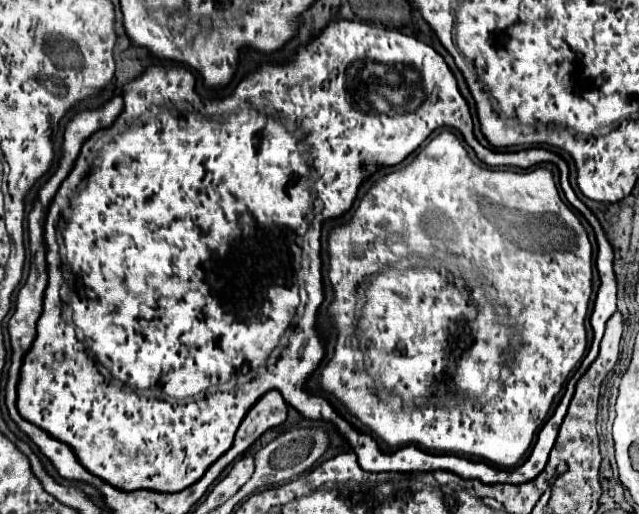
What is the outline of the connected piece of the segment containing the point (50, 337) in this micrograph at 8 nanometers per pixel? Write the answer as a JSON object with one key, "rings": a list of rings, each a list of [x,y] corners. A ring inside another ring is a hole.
{"rings":[[[334,21],[334,23],[330,23],[330,25],[328,25],[328,27],[326,27],[326,29],[324,29],[324,31],[322,31],[322,33],[320,33],[320,35],[318,35],[318,37],[316,37],[316,39],[314,39],[312,43],[308,43],[308,45],[300,47],[300,49],[298,49],[298,53],[296,53],[296,55],[292,57],[292,61],[290,61],[290,63],[286,63],[286,65],[262,65],[262,67],[260,67],[260,69],[258,69],[256,73],[248,75],[248,77],[246,77],[244,81],[241,81],[236,87],[235,91],[231,95],[226,96],[223,100],[215,100],[213,101],[213,103],[202,106],[202,108],[199,110],[195,109],[198,113],[194,113],[194,111],[192,111],[192,113],[188,113],[188,111],[186,111],[186,113],[180,113],[180,109],[178,109],[178,105],[180,105],[180,103],[192,103],[192,105],[194,105],[194,101],[198,101],[198,99],[194,99],[194,91],[192,91],[192,89],[194,89],[194,80],[192,79],[192,75],[190,75],[188,71],[184,71],[184,69],[156,69],[156,67],[154,67],[154,69],[148,69],[148,71],[144,73],[144,77],[142,77],[142,79],[138,79],[136,83],[126,84],[122,90],[122,97],[124,99],[125,105],[122,113],[124,113],[124,115],[120,117],[120,121],[118,121],[118,123],[116,123],[114,127],[103,129],[94,133],[94,135],[92,135],[94,137],[91,137],[89,141],[86,141],[84,143],[84,147],[82,147],[82,153],[80,153],[80,157],[76,159],[76,165],[74,165],[72,173],[68,175],[68,179],[65,179],[63,181],[54,199],[52,200],[52,203],[50,204],[50,207],[48,208],[48,213],[46,215],[46,227],[44,227],[44,239],[46,239],[46,247],[48,247],[48,253],[46,253],[46,259],[48,259],[48,287],[46,287],[46,293],[44,293],[44,311],[42,311],[42,317],[38,319],[38,327],[36,327],[38,335],[36,335],[36,341],[34,341],[34,345],[32,345],[32,347],[30,347],[30,351],[26,353],[26,357],[24,357],[24,365],[22,365],[22,371],[20,371],[20,381],[18,381],[18,403],[16,403],[16,407],[18,407],[20,415],[22,415],[22,417],[24,417],[26,421],[34,423],[36,427],[44,429],[46,433],[50,433],[52,437],[56,437],[56,439],[62,439],[64,443],[70,443],[70,445],[72,445],[72,449],[76,451],[76,457],[80,459],[80,463],[82,463],[82,465],[84,465],[84,467],[86,467],[86,469],[88,469],[90,473],[94,473],[94,475],[102,477],[104,481],[108,481],[110,485],[114,485],[114,487],[118,487],[118,489],[126,489],[126,491],[132,491],[132,489],[152,489],[152,491],[176,493],[176,491],[182,491],[184,487],[188,487],[188,485],[196,483],[196,481],[198,481],[198,479],[200,479],[200,477],[204,475],[204,471],[206,471],[206,469],[208,469],[208,467],[210,467],[210,465],[212,465],[212,463],[214,463],[214,461],[216,461],[218,457],[222,457],[222,455],[224,455],[224,453],[226,453],[226,451],[228,451],[228,449],[232,447],[232,441],[234,441],[234,433],[236,433],[236,429],[238,429],[240,421],[244,419],[244,415],[248,413],[248,409],[250,409],[250,407],[252,407],[252,405],[254,405],[254,403],[256,403],[256,401],[258,401],[258,399],[260,399],[260,397],[262,397],[262,395],[264,395],[266,391],[270,391],[270,387],[278,389],[278,391],[282,393],[282,397],[286,399],[286,403],[290,403],[292,407],[296,407],[296,409],[298,409],[298,411],[300,411],[300,413],[302,413],[302,415],[304,415],[306,419],[310,419],[310,421],[328,421],[328,423],[332,423],[332,425],[334,425],[334,427],[338,429],[338,433],[340,433],[340,435],[342,435],[342,437],[344,437],[344,439],[348,441],[348,445],[352,447],[352,451],[356,453],[356,457],[358,457],[358,463],[360,463],[360,467],[362,467],[364,471],[368,471],[368,473],[414,473],[414,471],[450,471],[450,473],[456,473],[456,475],[458,475],[458,477],[462,477],[462,479],[480,479],[482,483],[488,483],[488,485],[496,485],[496,483],[510,483],[510,485],[520,485],[520,483],[528,483],[528,481],[532,481],[532,479],[534,479],[534,477],[536,477],[536,475],[538,475],[538,473],[540,473],[540,471],[542,471],[542,469],[546,467],[546,461],[548,461],[548,453],[550,453],[550,449],[554,447],[554,441],[556,441],[556,437],[558,437],[558,429],[560,429],[560,425],[562,425],[562,419],[564,419],[567,413],[570,401],[575,392],[576,383],[584,375],[584,373],[587,371],[587,369],[598,356],[600,341],[602,341],[602,337],[604,337],[604,329],[606,329],[606,321],[608,321],[608,319],[610,319],[610,315],[612,315],[612,313],[616,311],[616,291],[618,291],[618,285],[616,285],[616,273],[614,273],[614,247],[612,247],[612,243],[608,241],[608,237],[606,237],[606,231],[602,229],[602,225],[600,225],[600,221],[596,219],[596,215],[594,215],[594,213],[592,213],[592,211],[590,211],[590,209],[588,209],[588,207],[586,207],[586,205],[584,205],[584,203],[582,203],[582,201],[578,199],[578,195],[574,193],[574,189],[572,189],[572,185],[570,185],[570,181],[568,181],[568,163],[566,163],[566,161],[564,161],[564,159],[562,159],[562,157],[560,157],[558,153],[554,153],[554,151],[550,151],[550,149],[544,149],[544,147],[528,147],[528,149],[520,149],[520,151],[492,151],[492,149],[484,147],[484,145],[482,145],[482,143],[480,143],[480,141],[476,139],[476,135],[474,135],[474,123],[472,123],[470,107],[468,107],[466,99],[462,97],[462,93],[458,91],[458,83],[456,83],[456,77],[454,77],[454,73],[450,71],[450,67],[446,65],[446,61],[442,59],[442,55],[438,55],[438,53],[436,53],[436,51],[434,51],[434,49],[430,47],[430,45],[426,45],[426,43],[422,43],[422,41],[414,39],[414,37],[406,37],[404,33],[400,33],[400,31],[396,31],[396,29],[384,29],[384,27],[380,27],[380,25],[368,25],[368,23],[356,23],[356,21]],[[362,61],[372,61],[372,63],[390,63],[390,65],[408,65],[408,67],[412,67],[412,69],[416,71],[416,73],[414,73],[414,71],[406,71],[406,83],[388,83],[388,85],[392,85],[392,87],[398,87],[398,89],[400,89],[400,93],[406,93],[406,95],[404,95],[404,97],[406,97],[406,111],[402,111],[402,113],[376,113],[376,115],[374,115],[374,113],[362,113],[362,111],[358,111],[358,109],[356,109],[356,107],[352,105],[352,99],[350,99],[350,93],[348,93],[348,87],[346,87],[346,85],[350,85],[350,83],[346,83],[346,79],[352,79],[352,73],[358,73],[358,71],[360,71],[360,69],[358,69],[358,67],[360,67],[358,63],[362,63]],[[153,106],[154,113],[148,113],[150,112],[149,107]],[[260,107],[266,109],[267,111],[274,110],[276,111],[276,113],[280,113],[280,115],[282,115],[284,119],[286,119],[286,123],[290,123],[290,125],[296,125],[296,129],[298,129],[298,131],[302,131],[302,141],[298,141],[298,139],[300,139],[300,133],[288,131],[288,125],[286,125],[286,123],[284,123],[282,119],[278,119],[278,117],[276,117],[274,113],[270,115],[270,113],[264,113],[264,111],[260,111]],[[233,112],[234,115],[232,115],[232,117],[228,117],[228,119],[222,119],[222,121],[214,121],[214,119],[210,119],[210,117],[223,118],[226,114],[228,115]],[[444,125],[456,127],[456,129],[458,129],[458,131],[460,131],[460,133],[464,135],[466,143],[468,143],[468,145],[470,145],[470,147],[472,147],[472,149],[476,151],[478,159],[480,159],[480,161],[484,161],[486,165],[492,165],[492,167],[520,167],[520,169],[528,169],[530,165],[536,165],[536,163],[542,163],[542,161],[550,161],[550,163],[556,163],[556,165],[558,165],[558,169],[560,169],[560,185],[562,185],[562,189],[564,189],[564,195],[566,195],[566,199],[568,199],[568,201],[570,201],[570,203],[572,203],[572,205],[574,205],[574,207],[576,207],[576,209],[578,209],[578,211],[580,211],[580,213],[582,213],[582,215],[584,215],[584,217],[588,219],[588,223],[590,223],[590,225],[594,227],[594,231],[596,231],[596,241],[598,241],[598,259],[596,259],[596,267],[598,267],[598,273],[600,273],[600,281],[602,281],[602,283],[600,283],[600,289],[598,289],[598,297],[596,297],[596,303],[594,303],[594,311],[592,311],[592,317],[590,317],[590,323],[592,323],[592,329],[594,329],[594,339],[592,339],[592,343],[588,349],[587,354],[583,358],[583,361],[580,363],[579,367],[574,372],[574,375],[572,375],[568,380],[565,387],[565,393],[556,410],[554,411],[554,415],[552,415],[552,417],[550,417],[550,419],[546,421],[546,425],[544,425],[544,427],[540,429],[540,433],[538,433],[538,441],[536,441],[536,445],[534,445],[534,449],[532,449],[532,455],[530,455],[530,457],[528,457],[528,459],[526,459],[526,461],[524,461],[524,463],[520,465],[520,467],[516,467],[516,469],[510,469],[510,471],[508,471],[508,469],[498,469],[498,467],[494,467],[494,465],[490,465],[490,463],[484,463],[484,461],[476,461],[476,459],[460,457],[460,455],[432,455],[432,453],[426,453],[426,451],[422,451],[422,449],[418,449],[418,447],[402,447],[402,449],[398,449],[398,451],[394,451],[394,453],[384,453],[384,451],[380,451],[380,449],[378,449],[378,443],[376,443],[376,441],[374,441],[374,439],[372,439],[370,435],[362,435],[362,433],[358,433],[358,431],[356,431],[356,429],[354,429],[354,427],[352,427],[350,423],[346,423],[346,421],[344,421],[344,419],[342,419],[342,417],[340,417],[340,415],[338,415],[338,413],[334,411],[334,407],[332,407],[332,405],[330,405],[330,403],[328,403],[328,401],[326,401],[324,397],[308,395],[308,393],[304,391],[304,381],[306,381],[306,379],[310,377],[310,373],[312,373],[312,371],[316,369],[316,365],[318,365],[318,363],[322,361],[322,357],[324,357],[324,345],[322,345],[322,337],[320,330],[318,329],[317,322],[318,309],[322,305],[325,296],[323,290],[324,285],[322,273],[320,273],[320,225],[322,225],[322,221],[324,221],[324,219],[334,219],[334,217],[340,217],[342,213],[346,213],[346,211],[348,211],[348,209],[352,207],[352,201],[356,199],[356,191],[358,191],[358,185],[360,185],[360,183],[362,183],[362,181],[364,181],[364,179],[366,179],[366,177],[368,177],[370,173],[374,173],[378,165],[396,165],[396,163],[400,163],[400,161],[402,161],[404,157],[408,157],[408,155],[410,155],[410,153],[412,153],[412,151],[414,151],[414,149],[416,149],[416,147],[418,147],[418,145],[420,145],[420,143],[422,143],[422,141],[424,141],[424,139],[426,139],[426,137],[428,137],[428,135],[430,135],[430,133],[432,133],[434,129],[438,129],[438,127],[444,127]],[[93,139],[95,139],[95,145],[90,145],[89,142],[91,142]],[[101,140],[102,148],[106,144],[110,144],[111,142],[114,143],[112,143],[112,145],[108,145],[108,147],[104,147],[104,151],[100,153],[100,145],[96,145],[96,143],[100,142]],[[302,153],[306,153],[306,155],[308,155],[308,159],[304,161],[306,165],[302,165],[302,167],[298,169],[298,161],[302,159]],[[310,167],[312,167],[314,171],[318,171],[318,191],[312,191],[314,195],[312,195],[312,193],[308,191],[308,187],[306,187],[306,183],[304,183],[304,181],[306,181],[306,177],[308,177],[308,169],[310,169]],[[84,181],[86,181],[86,187],[84,187],[84,189],[80,191],[80,195],[78,195],[78,197],[74,199],[74,211],[72,211],[72,215],[70,215],[70,217],[68,217],[68,219],[64,221],[64,225],[62,225],[62,211],[66,209],[66,203],[70,205],[70,197],[72,197],[72,195],[76,193],[76,189],[78,189],[78,187],[80,187],[80,185],[82,185]],[[60,227],[62,227],[62,235],[64,235],[64,249],[66,249],[66,253],[64,253],[64,257],[62,257],[62,259],[60,259],[60,251],[58,251],[58,249],[60,249],[60,245],[58,245],[58,241],[56,241],[56,237],[54,237],[54,233],[60,233]],[[302,255],[306,255],[306,259],[308,259],[308,275],[304,282],[304,287],[308,293],[308,300],[306,305],[304,306],[304,313],[301,319],[298,319],[298,323],[296,323],[296,325],[292,325],[292,323],[294,323],[294,319],[296,319],[296,309],[298,309],[298,303],[300,303],[300,299],[298,299],[298,285],[300,285],[300,279],[296,277],[296,273],[300,271],[300,265],[302,265]],[[62,271],[64,271],[64,273],[68,273],[68,279],[70,279],[70,281],[68,281],[68,285],[70,285],[70,287],[68,287],[68,305],[70,305],[70,307],[72,307],[72,311],[74,311],[74,323],[76,323],[76,325],[78,325],[78,327],[80,327],[80,329],[84,331],[84,341],[88,343],[88,349],[90,349],[90,341],[92,341],[92,349],[90,349],[90,351],[94,353],[96,361],[100,361],[102,365],[106,365],[106,367],[108,367],[108,369],[112,371],[112,375],[114,375],[114,377],[118,377],[120,381],[124,381],[126,385],[116,385],[116,383],[112,383],[112,381],[108,381],[106,377],[102,377],[102,375],[100,375],[100,371],[98,371],[96,363],[92,361],[90,353],[88,353],[88,351],[86,351],[86,349],[82,347],[82,343],[80,343],[80,341],[76,339],[76,331],[74,331],[74,327],[70,327],[70,325],[68,325],[68,323],[66,323],[66,321],[62,319],[62,311],[64,311],[64,307],[66,307],[66,303],[64,303],[64,299],[62,299],[62,295],[60,295],[60,289],[62,289],[62,285],[66,283],[66,281],[64,281],[64,275],[62,275]],[[286,329],[288,329],[288,339],[286,339],[286,347],[284,347],[284,351],[280,353],[280,357],[276,359],[276,363],[274,363],[274,365],[266,365],[266,359],[268,359],[268,357],[272,355],[272,351],[274,351],[274,349],[276,349],[276,347],[280,345],[280,337],[282,337],[282,333],[284,333]],[[224,383],[228,383],[228,389],[226,389],[226,391],[216,391],[216,393],[212,393],[210,397],[202,397],[202,399],[188,399],[188,397],[194,397],[194,395],[198,395],[198,393],[206,391],[206,389],[208,389],[210,385],[224,385]],[[156,385],[160,387],[160,391],[162,391],[164,395],[168,395],[168,397],[172,397],[172,399],[170,399],[170,401],[164,401],[164,399],[146,399],[146,395],[142,395],[142,399],[140,399],[140,395],[136,393],[136,389],[148,389],[148,387],[156,387]]]}

